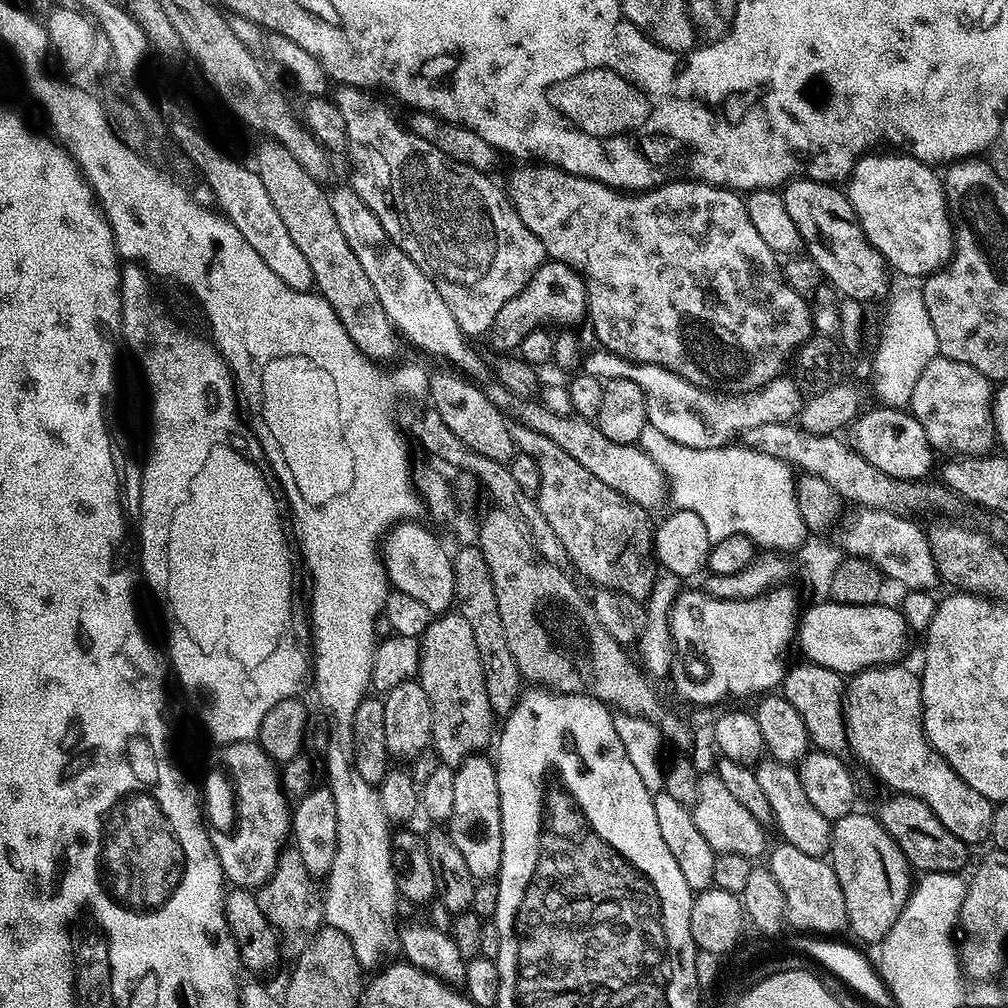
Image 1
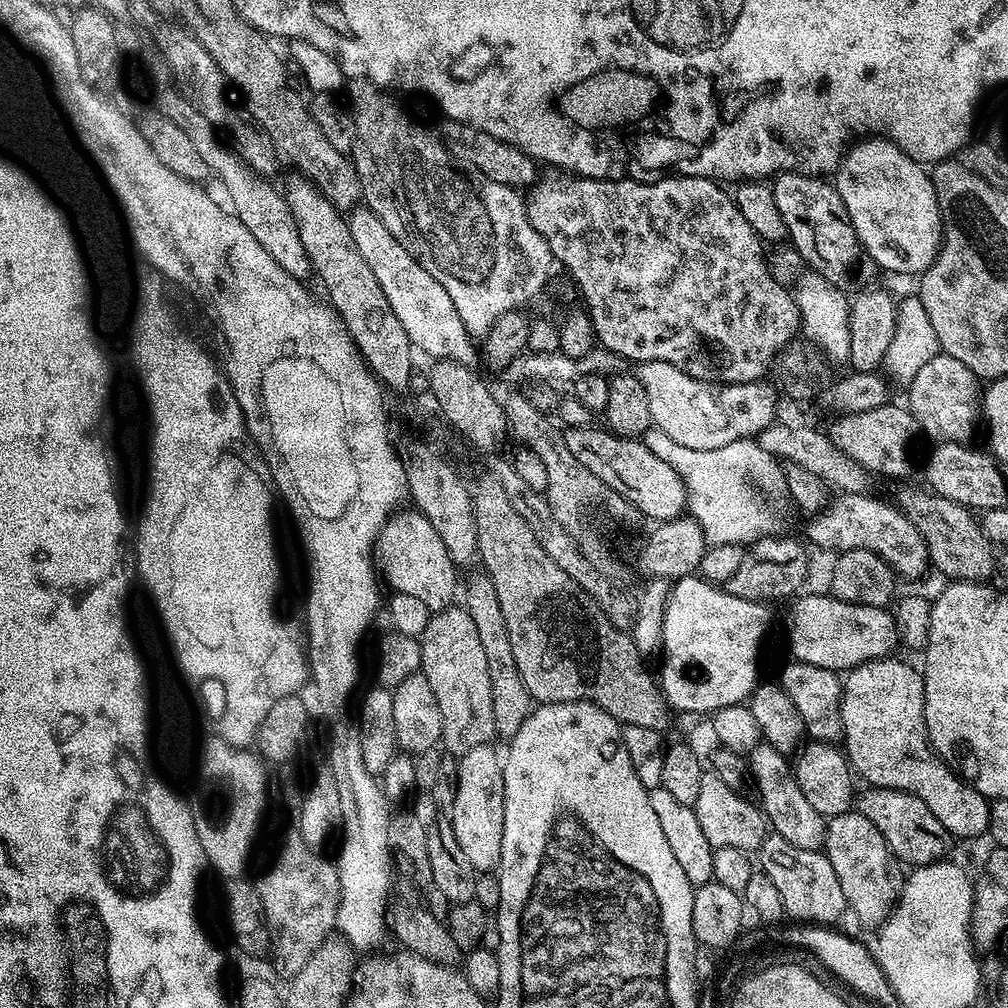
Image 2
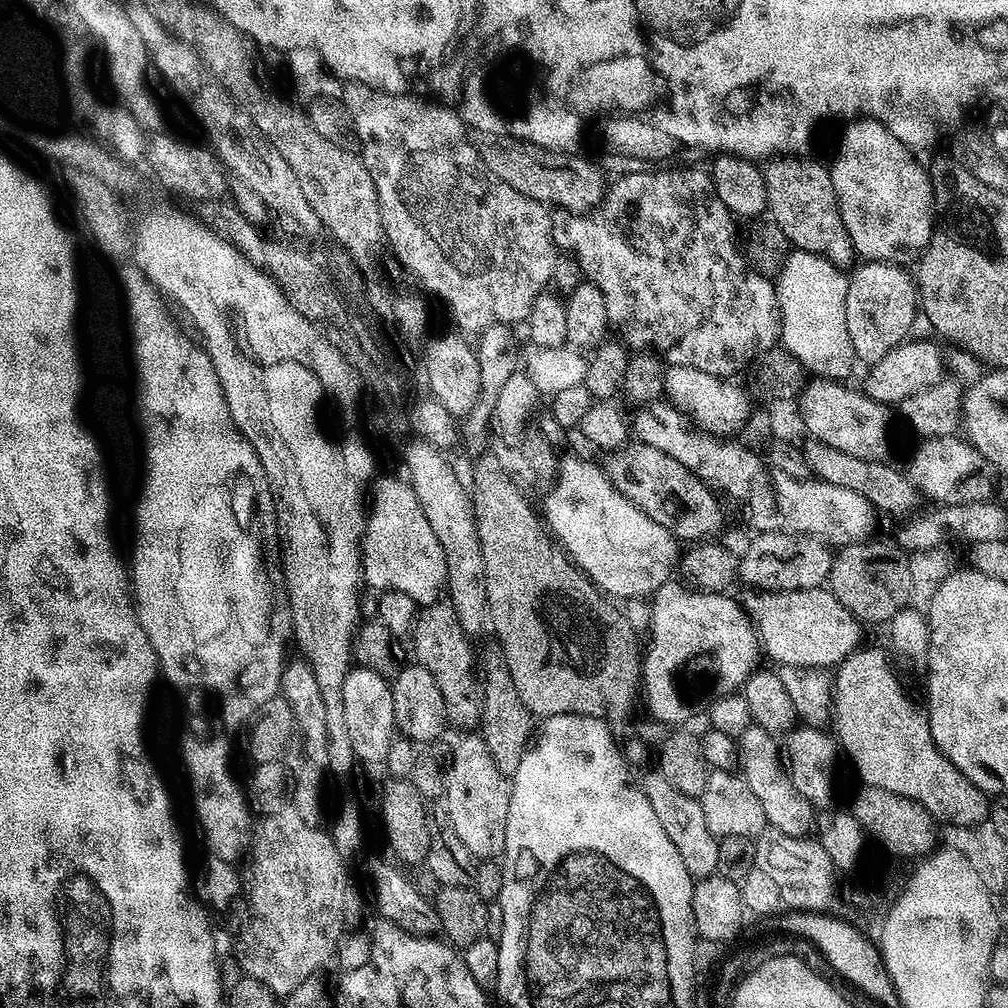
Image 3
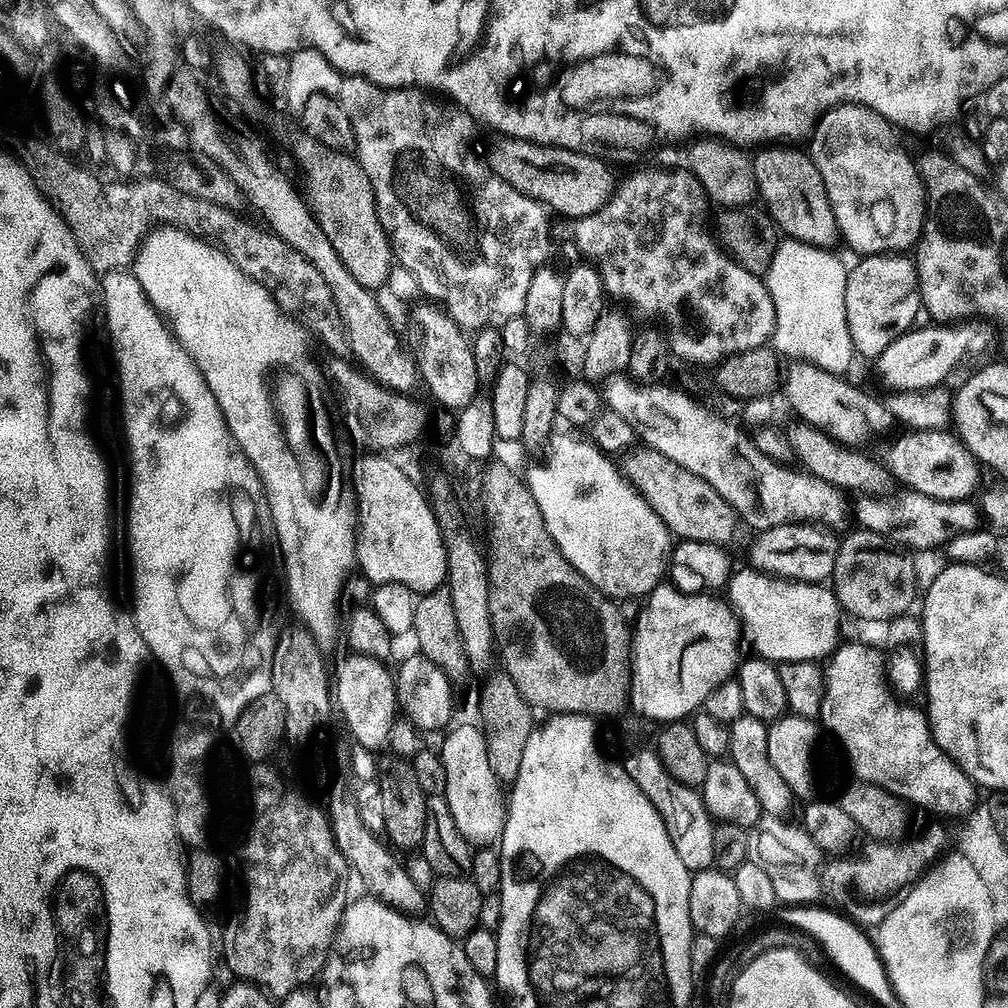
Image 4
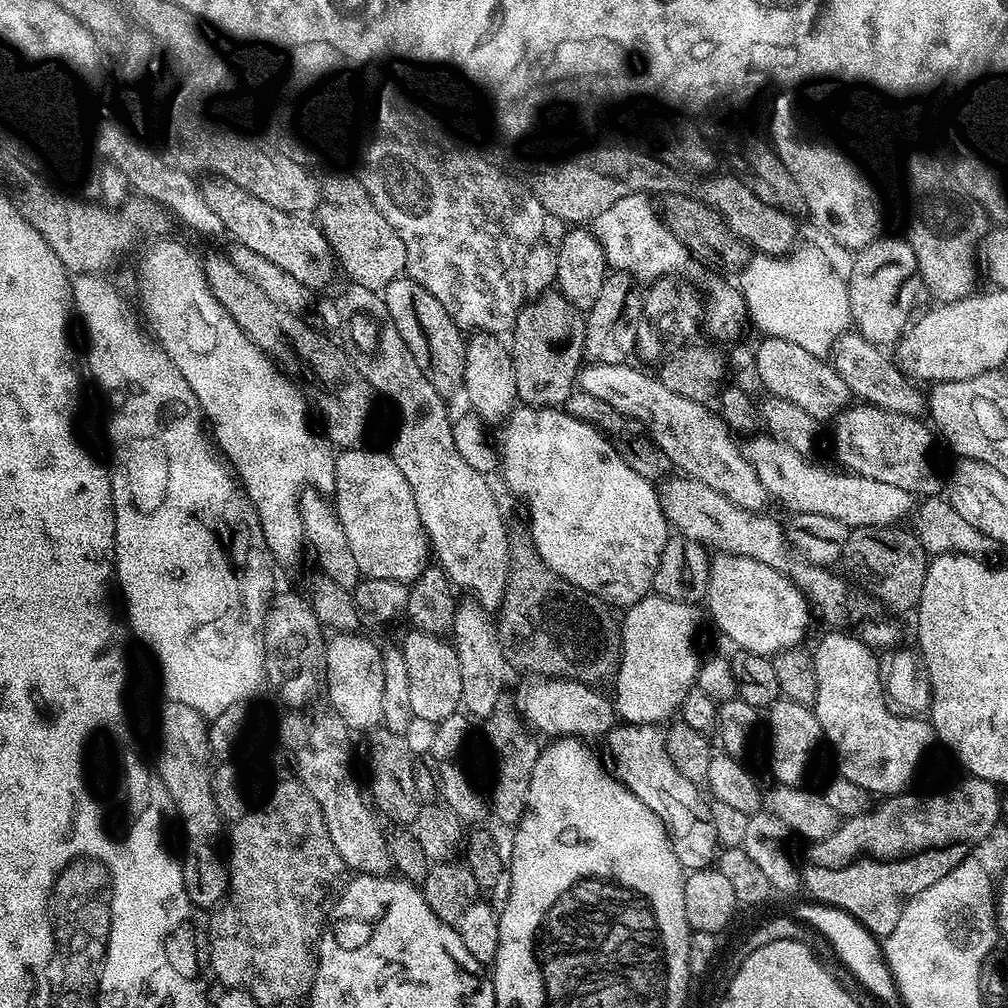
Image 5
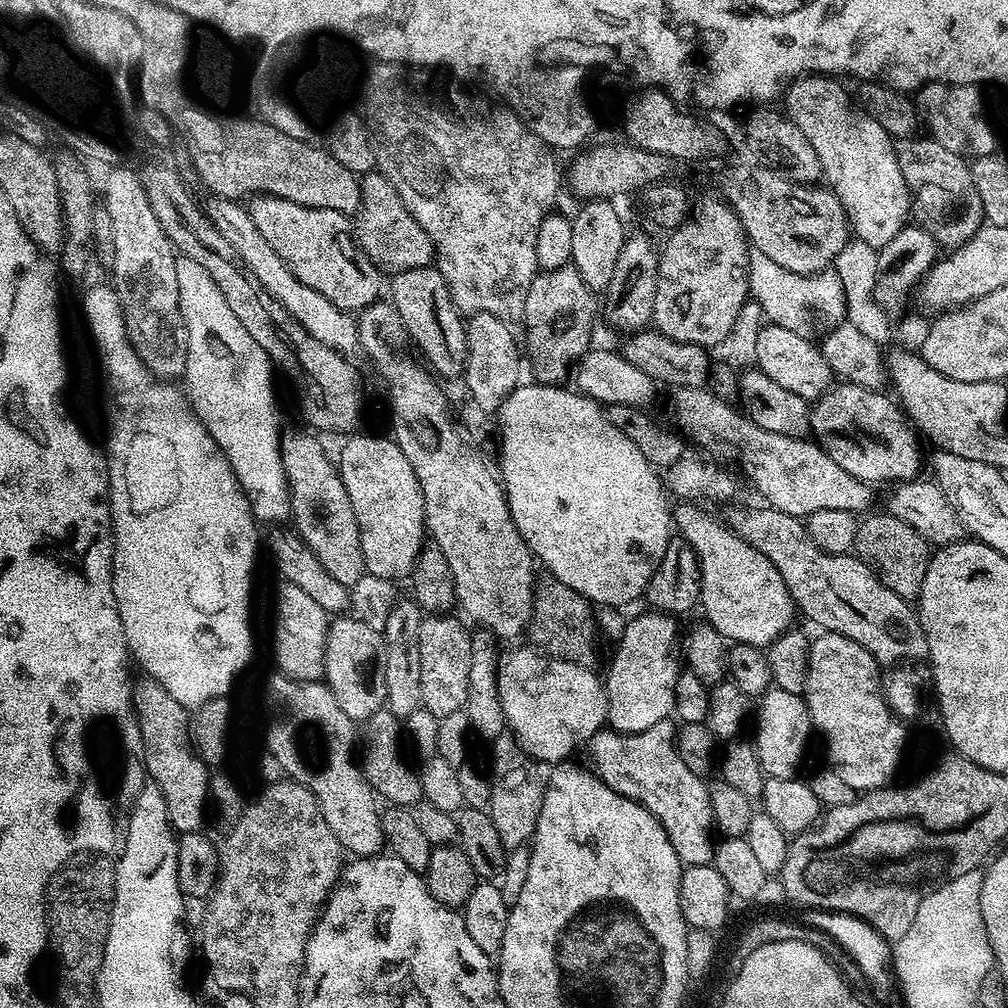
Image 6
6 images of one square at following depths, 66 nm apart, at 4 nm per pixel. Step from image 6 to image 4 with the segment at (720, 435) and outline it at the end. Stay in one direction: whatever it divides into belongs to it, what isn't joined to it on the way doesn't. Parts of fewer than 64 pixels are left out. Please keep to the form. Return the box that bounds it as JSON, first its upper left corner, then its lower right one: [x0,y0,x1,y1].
[855,490,982,550]

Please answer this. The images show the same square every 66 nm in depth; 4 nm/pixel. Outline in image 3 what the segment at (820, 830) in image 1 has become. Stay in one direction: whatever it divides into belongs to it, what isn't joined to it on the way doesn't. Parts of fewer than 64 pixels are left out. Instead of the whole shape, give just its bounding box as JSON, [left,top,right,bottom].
[738,726,818,836]

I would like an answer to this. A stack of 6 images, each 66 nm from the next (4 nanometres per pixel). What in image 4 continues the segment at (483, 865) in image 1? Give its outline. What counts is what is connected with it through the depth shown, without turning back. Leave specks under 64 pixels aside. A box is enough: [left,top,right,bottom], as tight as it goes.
[438,723,506,846]

